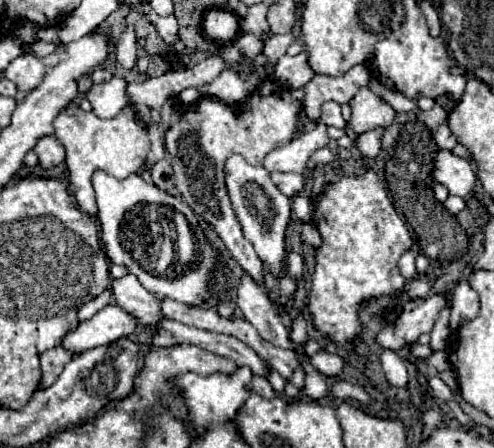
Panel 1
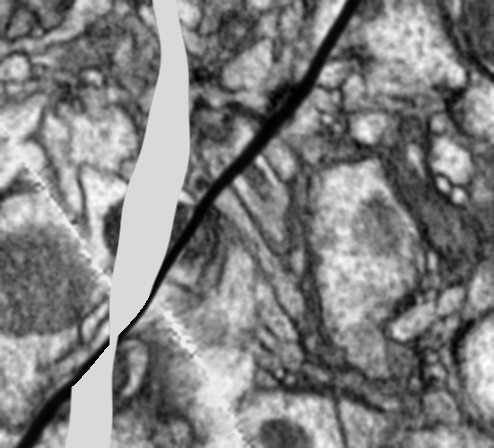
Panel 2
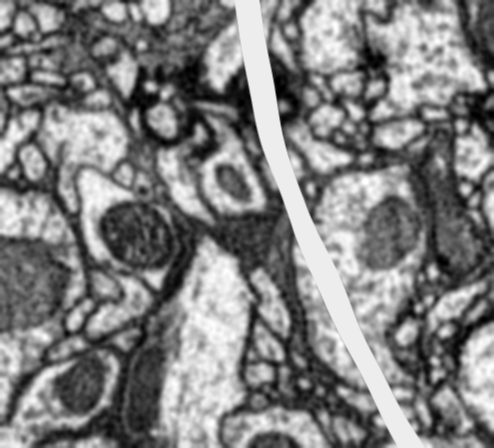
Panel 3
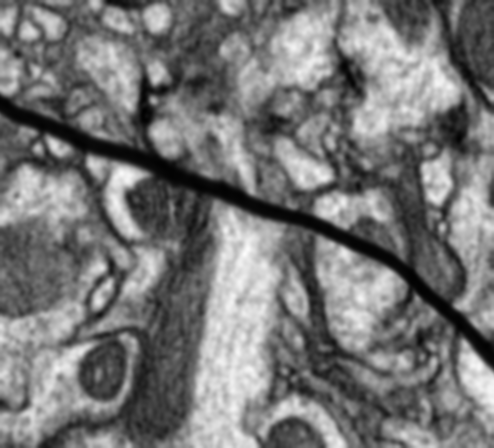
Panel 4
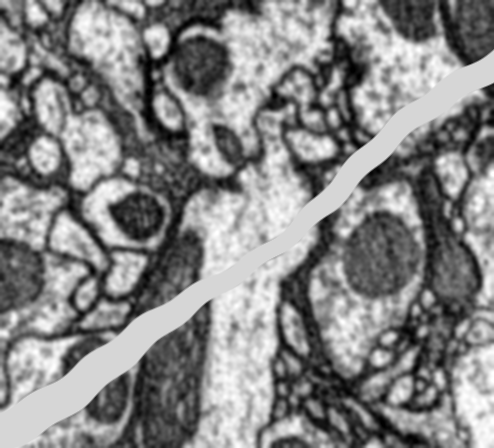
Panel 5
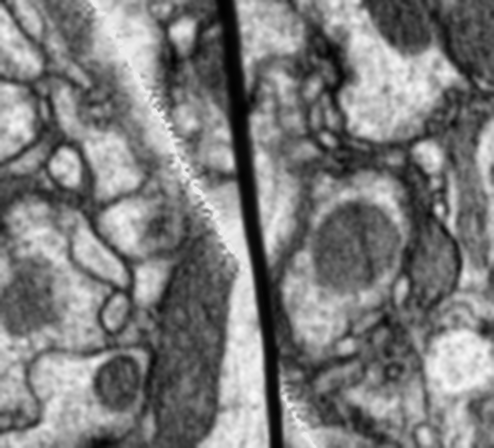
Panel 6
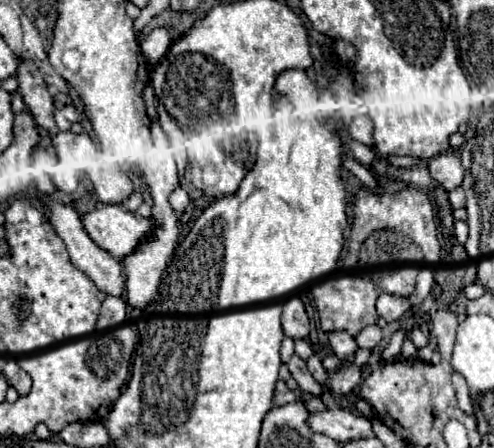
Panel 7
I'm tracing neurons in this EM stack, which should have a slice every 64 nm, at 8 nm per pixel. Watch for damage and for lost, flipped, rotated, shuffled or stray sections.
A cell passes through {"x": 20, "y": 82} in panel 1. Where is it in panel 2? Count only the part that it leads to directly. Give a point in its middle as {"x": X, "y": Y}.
{"x": 16, "y": 68}

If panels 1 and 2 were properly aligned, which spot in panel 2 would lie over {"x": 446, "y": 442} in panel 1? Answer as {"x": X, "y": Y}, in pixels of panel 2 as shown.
{"x": 448, "y": 434}

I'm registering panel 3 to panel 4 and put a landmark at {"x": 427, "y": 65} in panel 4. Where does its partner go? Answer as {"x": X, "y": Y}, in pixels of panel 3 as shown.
{"x": 450, "y": 51}

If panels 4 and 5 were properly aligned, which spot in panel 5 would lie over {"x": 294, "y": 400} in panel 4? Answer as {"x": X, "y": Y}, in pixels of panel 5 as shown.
{"x": 293, "y": 418}

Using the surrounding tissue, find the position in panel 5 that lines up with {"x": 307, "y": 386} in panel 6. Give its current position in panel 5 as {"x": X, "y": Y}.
{"x": 335, "y": 397}

